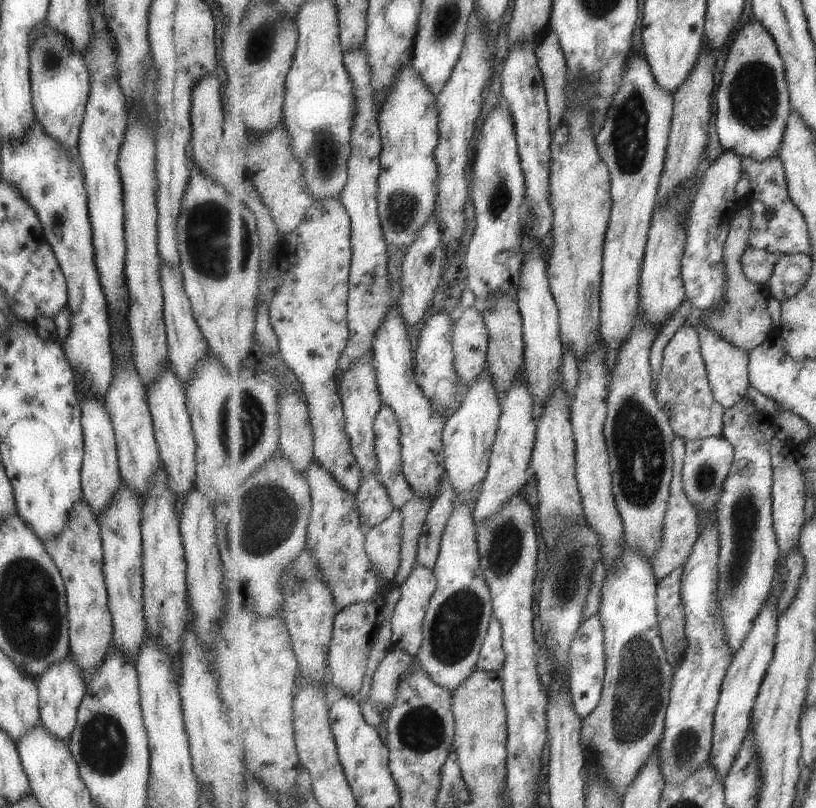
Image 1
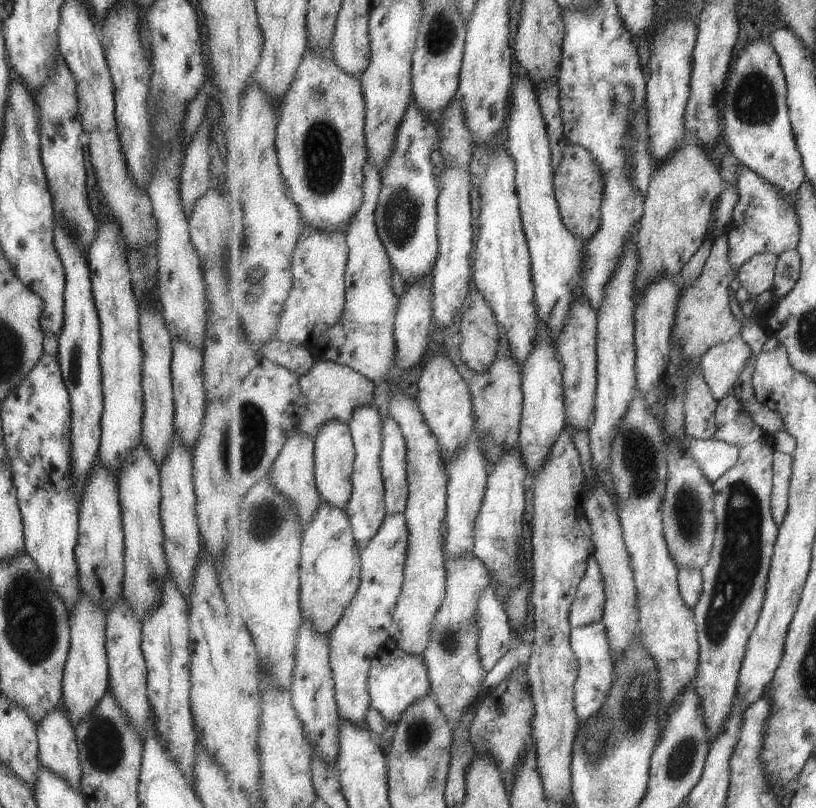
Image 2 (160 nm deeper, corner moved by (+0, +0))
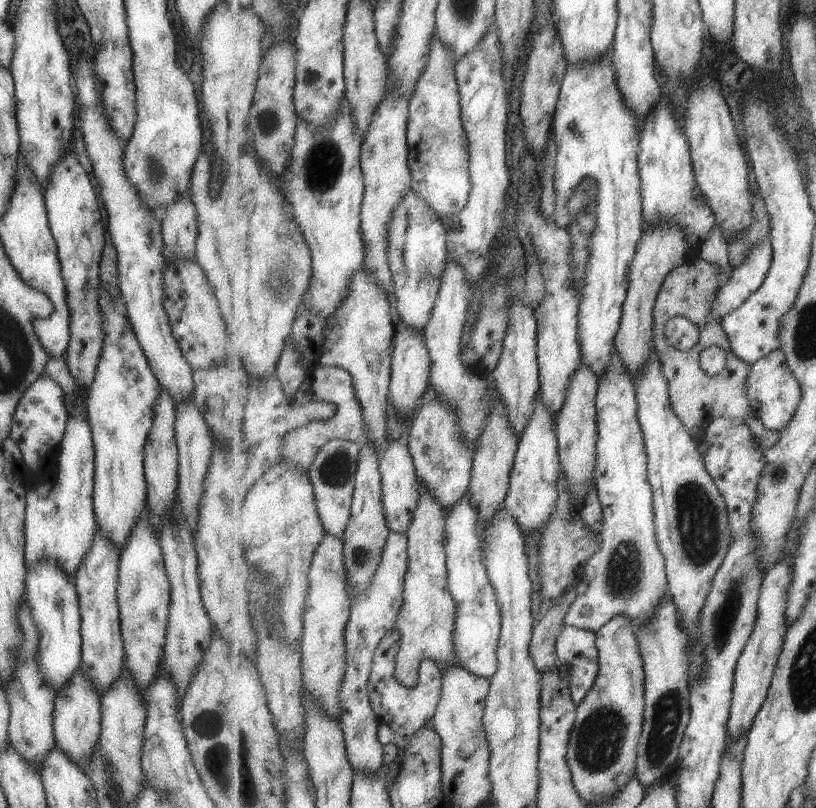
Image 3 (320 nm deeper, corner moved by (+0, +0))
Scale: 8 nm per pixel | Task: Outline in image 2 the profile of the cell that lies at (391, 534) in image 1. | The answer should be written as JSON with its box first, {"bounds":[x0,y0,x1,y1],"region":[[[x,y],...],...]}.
{"bounds":[329,514,409,728],"region":[[[388,514],[379,528],[377,536],[373,538],[368,547],[360,548],[361,558],[361,584],[357,588],[355,598],[351,600],[344,618],[340,620],[335,631],[329,634],[330,664],[333,669],[334,683],[336,684],[336,701],[340,714],[349,722],[367,728],[366,719],[372,706],[368,691],[368,672],[380,652],[381,645],[389,638],[390,628],[396,609],[396,604],[404,585],[404,568],[408,555],[409,531],[404,514]]]}

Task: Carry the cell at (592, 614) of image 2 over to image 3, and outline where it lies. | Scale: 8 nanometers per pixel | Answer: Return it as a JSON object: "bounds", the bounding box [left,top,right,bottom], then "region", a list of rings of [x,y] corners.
{"bounds":[564,350,669,632],"region":[[[616,350],[613,356],[612,364],[601,377],[596,398],[596,488],[603,507],[604,529],[599,536],[600,547],[584,568],[578,595],[564,620],[565,625],[593,632],[617,615],[635,619],[638,625],[651,619],[669,590],[665,557],[656,535],[654,490],[648,477],[648,450],[638,416],[635,380]]]}

